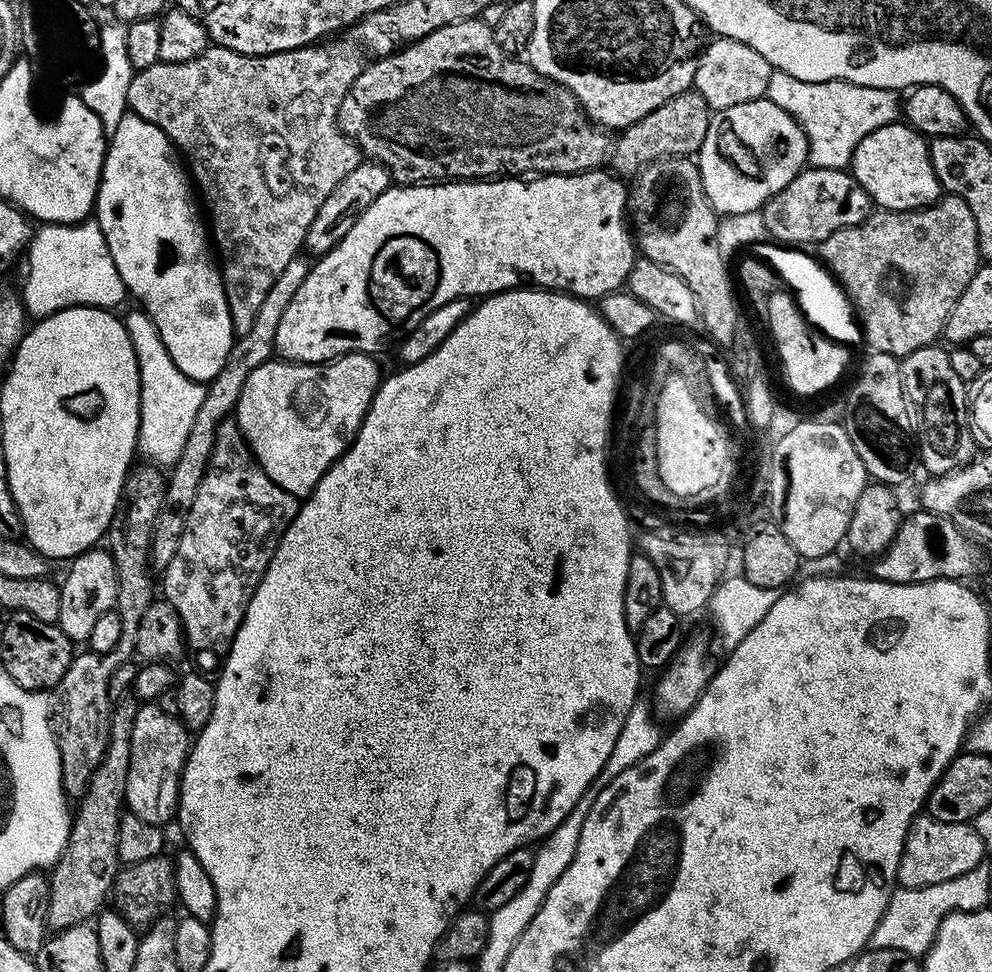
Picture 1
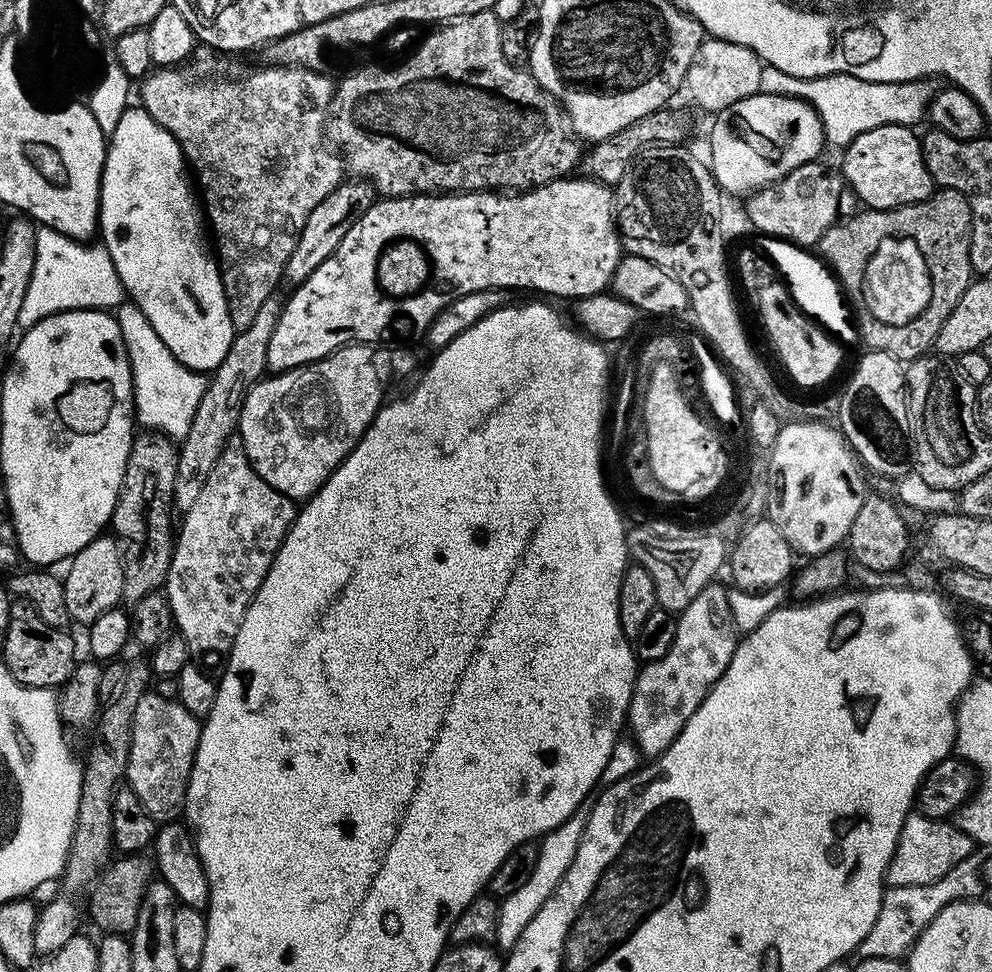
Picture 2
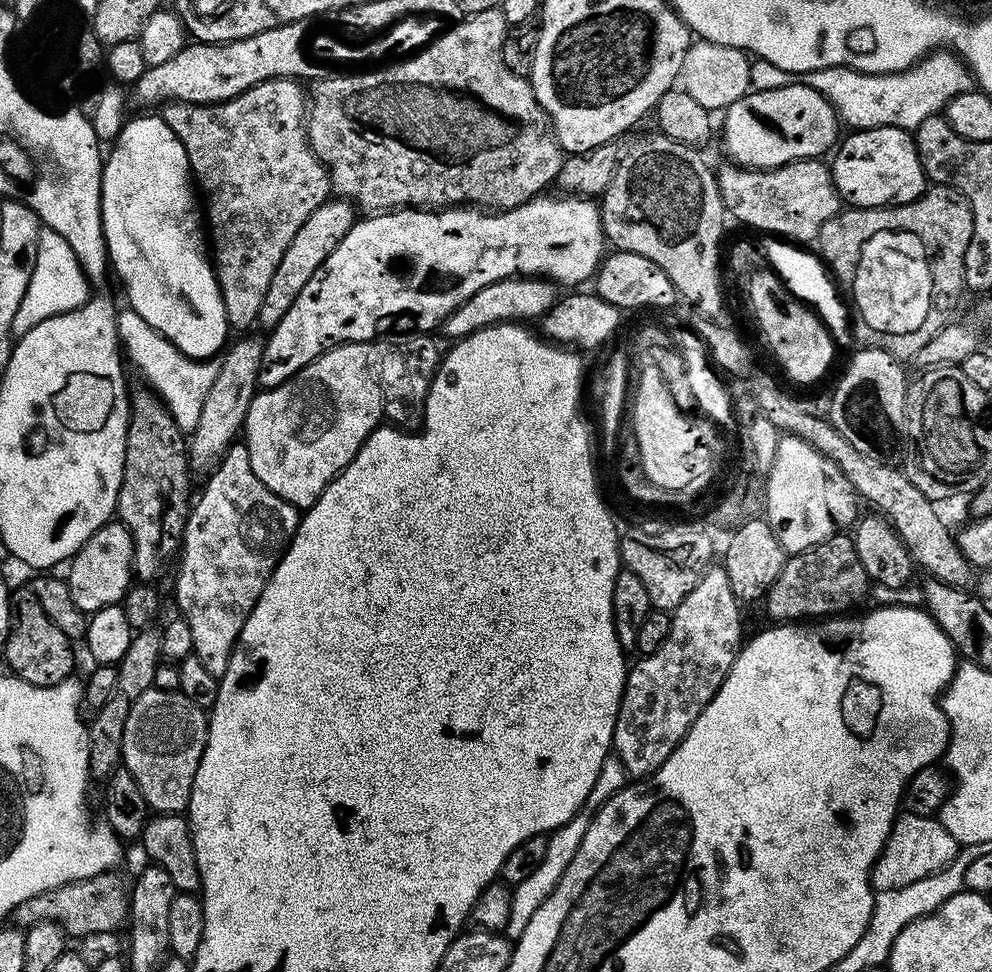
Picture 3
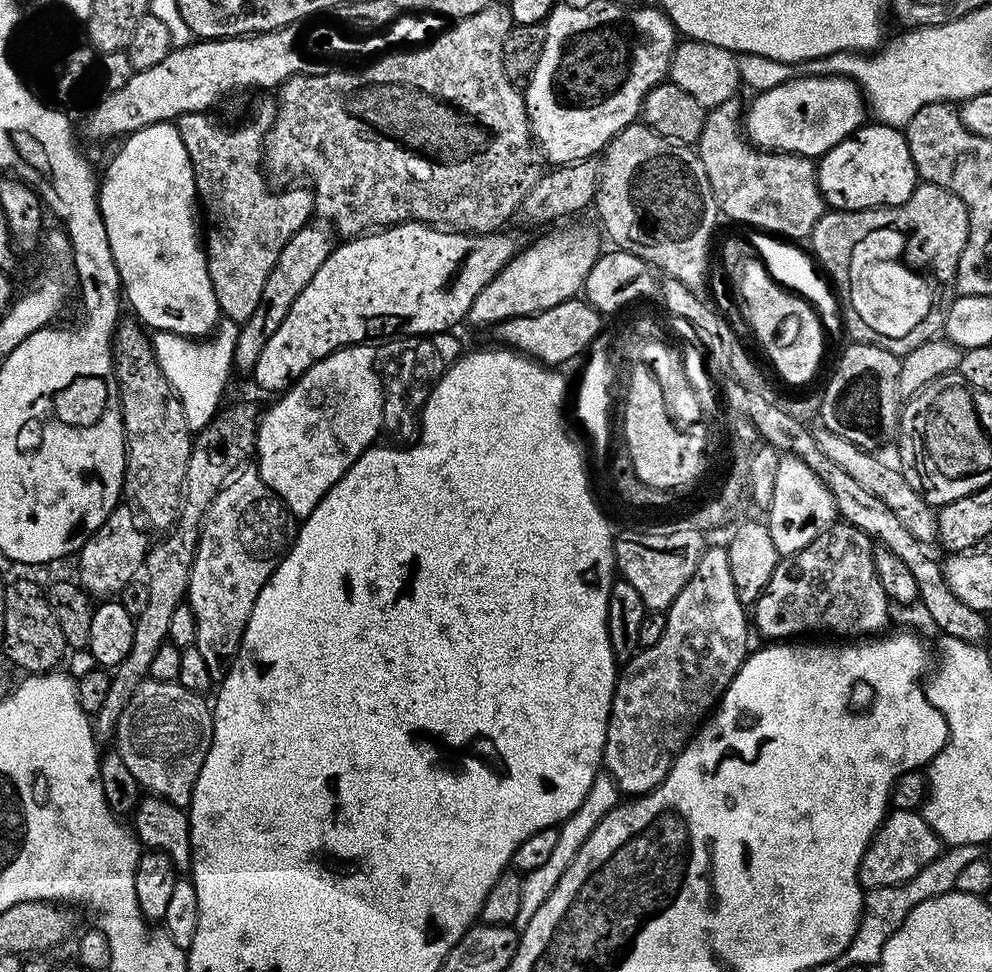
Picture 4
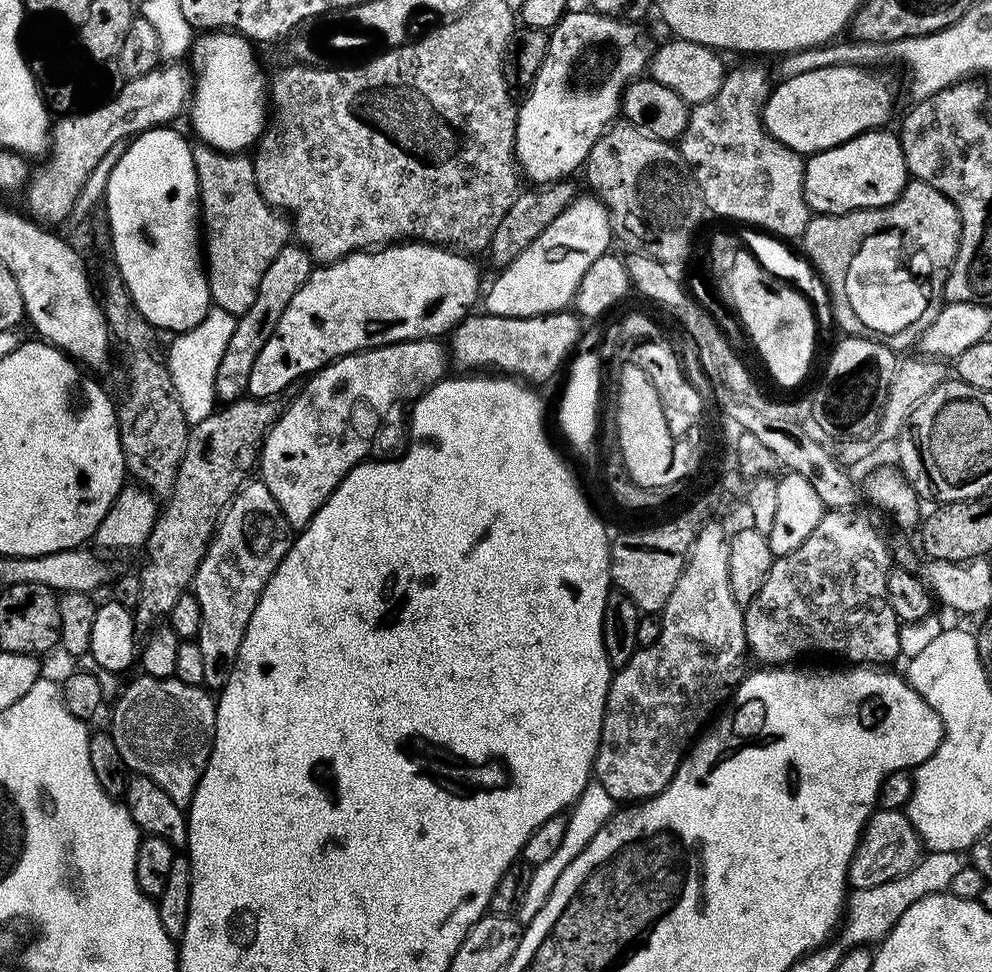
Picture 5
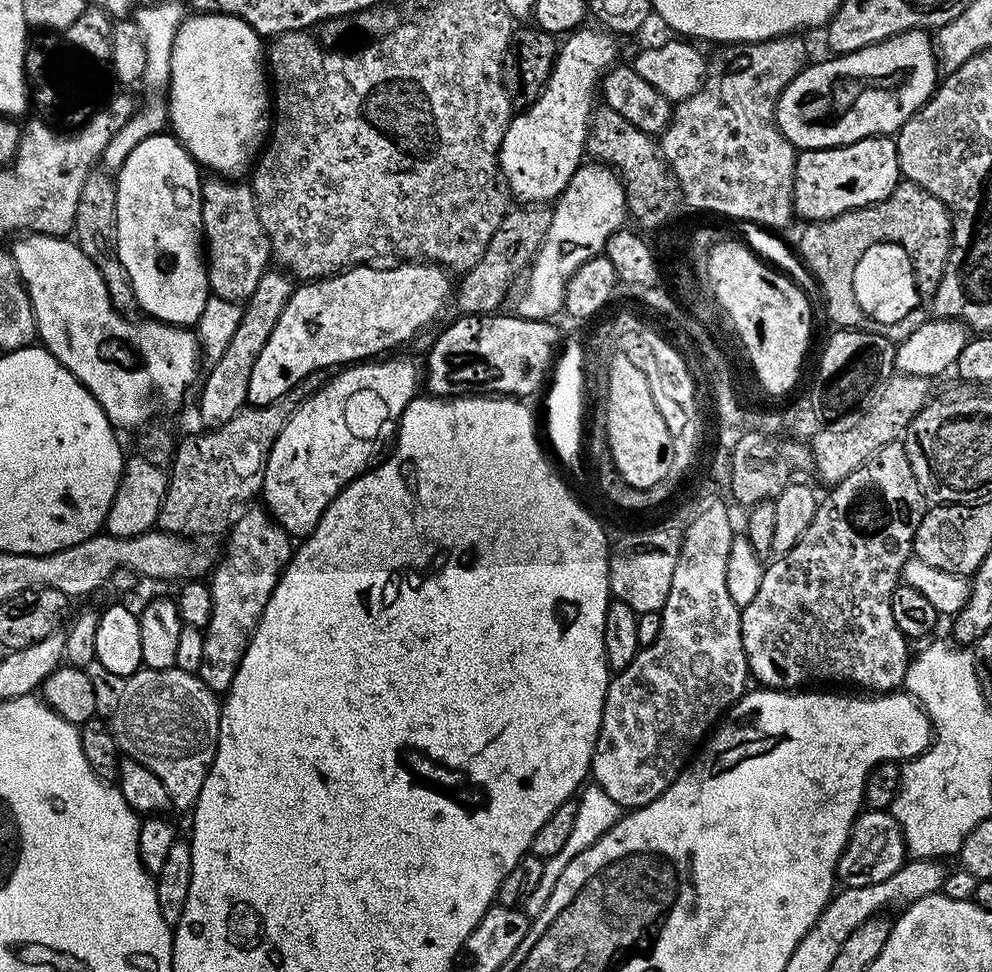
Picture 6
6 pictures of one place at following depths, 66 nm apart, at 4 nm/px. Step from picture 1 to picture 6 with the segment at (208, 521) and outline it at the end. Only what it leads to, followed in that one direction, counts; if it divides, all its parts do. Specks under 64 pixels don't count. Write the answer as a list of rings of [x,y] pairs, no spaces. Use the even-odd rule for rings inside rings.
[[[256,507],[245,508],[242,518],[232,525],[226,536],[228,549],[222,552],[210,573],[208,589],[212,595],[212,613],[207,628],[203,629],[202,666],[198,675],[200,681],[217,694],[227,693],[234,682],[234,674],[262,610],[266,610],[266,602],[270,602],[270,594],[294,551],[293,537],[263,507]]]

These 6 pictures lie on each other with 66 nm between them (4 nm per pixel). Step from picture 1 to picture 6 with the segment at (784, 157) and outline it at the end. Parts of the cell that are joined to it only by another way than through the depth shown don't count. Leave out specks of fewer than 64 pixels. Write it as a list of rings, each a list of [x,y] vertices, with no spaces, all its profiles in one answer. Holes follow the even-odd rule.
[[[917,30],[914,32],[903,32],[883,40],[877,44],[871,44],[862,49],[861,52],[845,52],[831,57],[833,60],[824,60],[821,64],[809,63],[801,72],[792,79],[790,86],[780,96],[776,107],[776,125],[782,130],[782,134],[790,141],[797,150],[806,148],[842,148],[845,144],[853,144],[859,140],[865,140],[867,136],[892,136],[899,132],[900,127],[905,124],[929,100],[938,87],[938,52],[934,47],[934,40],[927,31]]]

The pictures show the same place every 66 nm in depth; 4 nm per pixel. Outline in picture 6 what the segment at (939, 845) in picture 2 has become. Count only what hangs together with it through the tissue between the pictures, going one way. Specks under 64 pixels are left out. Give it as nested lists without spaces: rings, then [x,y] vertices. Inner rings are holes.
[[[861,811],[852,824],[846,846],[836,863],[836,878],[843,887],[874,886],[874,882],[883,882],[890,878],[904,864],[906,849],[904,831],[892,817],[891,811]]]

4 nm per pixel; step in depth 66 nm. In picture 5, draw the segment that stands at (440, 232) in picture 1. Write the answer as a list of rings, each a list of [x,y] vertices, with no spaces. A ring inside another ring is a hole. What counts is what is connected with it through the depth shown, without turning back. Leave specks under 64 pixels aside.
[[[397,242],[391,246],[381,247],[379,250],[361,250],[358,252],[352,252],[349,256],[343,256],[341,260],[336,260],[332,264],[325,264],[323,266],[317,267],[310,274],[310,278],[308,281],[302,286],[302,290],[298,290],[298,294],[294,294],[294,299],[290,301],[290,306],[286,306],[286,314],[282,314],[282,319],[278,321],[278,326],[274,326],[274,334],[270,334],[270,342],[266,342],[266,346],[262,346],[262,354],[258,354],[258,359],[254,362],[254,370],[250,374],[250,382],[248,383],[247,395],[249,397],[255,398],[257,400],[266,400],[269,398],[279,397],[280,392],[284,392],[288,387],[291,386],[292,383],[297,380],[297,382],[303,381],[305,378],[312,375],[314,372],[319,372],[320,369],[324,368],[327,364],[331,364],[334,360],[340,360],[344,356],[349,356],[351,352],[362,352],[366,348],[380,348],[383,344],[398,344],[402,340],[418,340],[421,338],[440,338],[440,335],[451,333],[452,329],[456,327],[457,324],[460,323],[461,320],[464,319],[465,316],[469,315],[472,303],[477,303],[478,297],[482,292],[482,284],[480,288],[480,268],[475,264],[473,257],[468,254],[461,254],[459,251],[453,250],[448,246],[441,246],[439,244],[426,244],[423,242]]]

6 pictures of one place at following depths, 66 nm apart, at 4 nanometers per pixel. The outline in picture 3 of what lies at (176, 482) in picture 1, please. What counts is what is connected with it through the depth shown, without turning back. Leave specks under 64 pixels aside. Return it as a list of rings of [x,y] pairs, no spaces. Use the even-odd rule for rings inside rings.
[[[248,334],[240,338],[232,349],[230,348],[227,349],[229,352],[224,360],[219,363],[218,378],[214,378],[214,386],[210,386],[210,391],[206,394],[206,402],[202,404],[202,415],[198,418],[198,426],[191,432],[188,440],[188,467],[193,473],[211,473],[224,459],[224,453],[241,435],[244,419],[250,410],[250,402],[258,391],[260,383],[258,370],[262,362],[264,344],[256,341],[252,334]]]

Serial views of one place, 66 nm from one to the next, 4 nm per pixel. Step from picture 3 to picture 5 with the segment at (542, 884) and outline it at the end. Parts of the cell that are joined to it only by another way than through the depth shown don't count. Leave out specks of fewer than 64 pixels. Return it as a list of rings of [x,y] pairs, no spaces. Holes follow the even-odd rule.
[[[595,778],[589,779],[588,784],[582,790],[582,794],[567,813],[566,835],[563,836],[562,842],[558,845],[558,850],[547,862],[542,862],[533,867],[530,886],[526,886],[526,894],[520,903],[518,919],[521,924],[529,924],[534,918],[534,914],[538,914],[538,910],[542,910],[542,906],[546,902],[546,898],[550,898],[550,894],[554,890],[554,882],[558,882],[562,870],[566,870],[566,866],[570,866],[570,862],[574,862],[574,858],[578,858],[578,854],[582,850],[586,850],[586,846],[590,846],[590,838],[594,838],[594,834],[598,834],[598,830],[602,830],[602,826],[606,826],[608,819],[617,810],[618,801],[610,798],[606,786],[602,786],[600,781]]]

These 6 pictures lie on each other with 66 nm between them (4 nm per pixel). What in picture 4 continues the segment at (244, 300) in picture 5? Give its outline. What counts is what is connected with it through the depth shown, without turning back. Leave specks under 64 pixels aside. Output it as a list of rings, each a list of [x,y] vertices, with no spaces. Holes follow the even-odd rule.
[[[275,103],[260,104],[252,120],[238,125],[236,129],[227,128],[226,125],[211,120],[208,112],[187,112],[175,121],[196,175],[196,195],[202,205],[203,219],[204,216],[208,219],[206,251],[210,286],[214,290],[221,317],[238,325],[246,323],[250,314],[254,314],[259,300],[262,299],[262,286],[266,286],[266,278],[270,278],[270,270],[274,270],[274,262],[278,262],[282,246],[286,246],[286,242],[290,242],[290,238],[294,238],[294,234],[298,234],[298,230],[302,230],[305,224],[313,219],[316,207],[316,198],[312,195],[311,187],[288,186],[283,190],[274,190],[262,167],[264,136],[275,122],[276,112]]]

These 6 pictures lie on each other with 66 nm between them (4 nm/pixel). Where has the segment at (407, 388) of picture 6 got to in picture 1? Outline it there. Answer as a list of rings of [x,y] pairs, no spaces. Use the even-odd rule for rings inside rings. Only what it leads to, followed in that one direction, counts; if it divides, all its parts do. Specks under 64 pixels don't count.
[[[351,352],[345,356],[340,356],[336,360],[329,360],[323,364],[293,364],[290,360],[283,358],[273,358],[266,361],[262,366],[258,366],[258,370],[254,370],[254,374],[250,374],[250,378],[246,378],[246,386],[242,386],[242,394],[236,403],[234,419],[236,427],[243,434],[244,440],[248,444],[248,449],[252,452],[252,456],[260,464],[261,470],[267,474],[270,479],[278,486],[282,486],[282,490],[286,490],[290,495],[297,498],[307,498],[318,486],[318,482],[330,470],[330,466],[334,466],[336,459],[343,454],[354,441],[358,430],[362,426],[362,422],[366,418],[366,414],[370,410],[370,402],[374,398],[374,394],[380,389],[380,381],[382,379],[382,371],[376,365],[375,355],[366,352]]]

